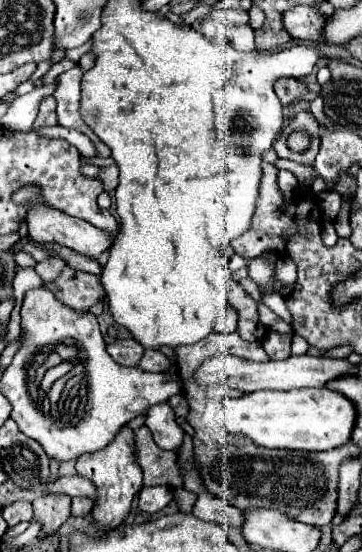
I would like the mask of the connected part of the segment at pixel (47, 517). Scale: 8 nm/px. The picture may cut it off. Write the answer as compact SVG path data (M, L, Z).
M41 496L33 502L35 508L35 520L43 524L43 530L39 536L55 534L61 524L67 522L71 516L71 498L69 496Z

